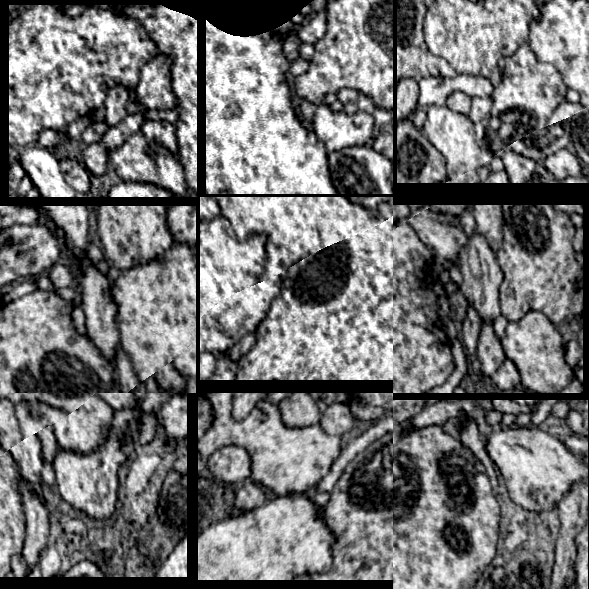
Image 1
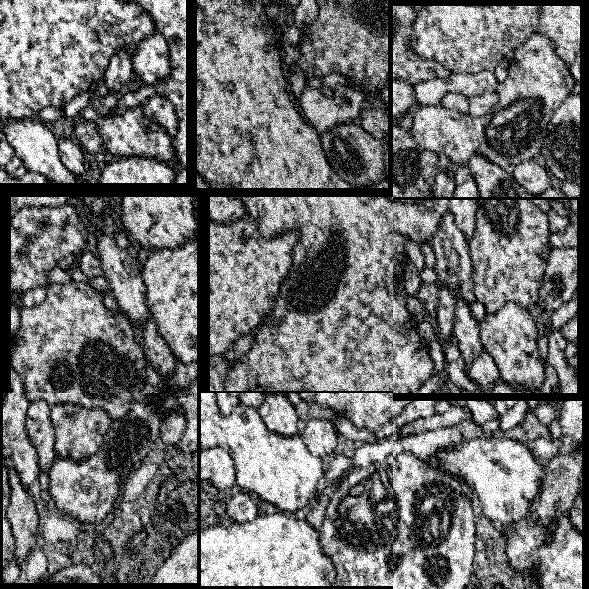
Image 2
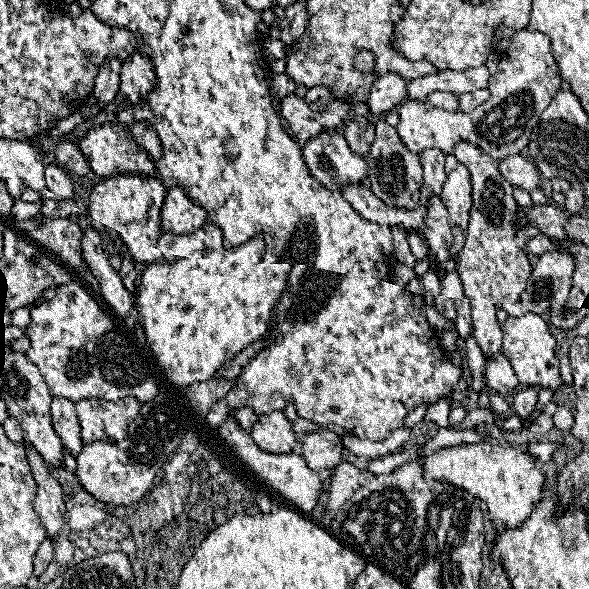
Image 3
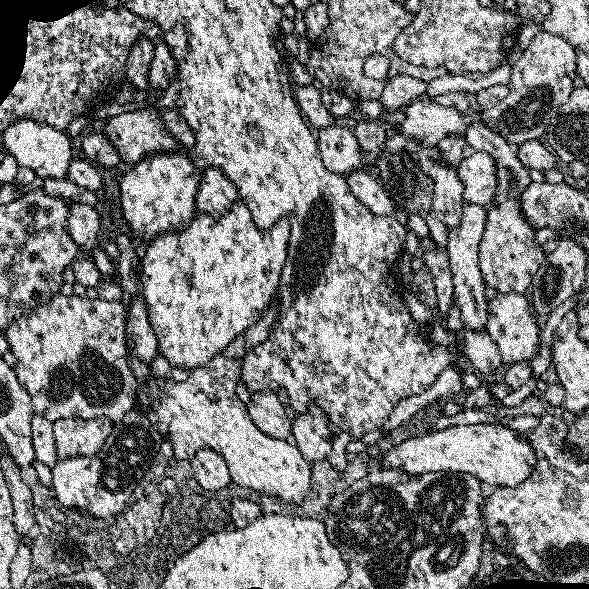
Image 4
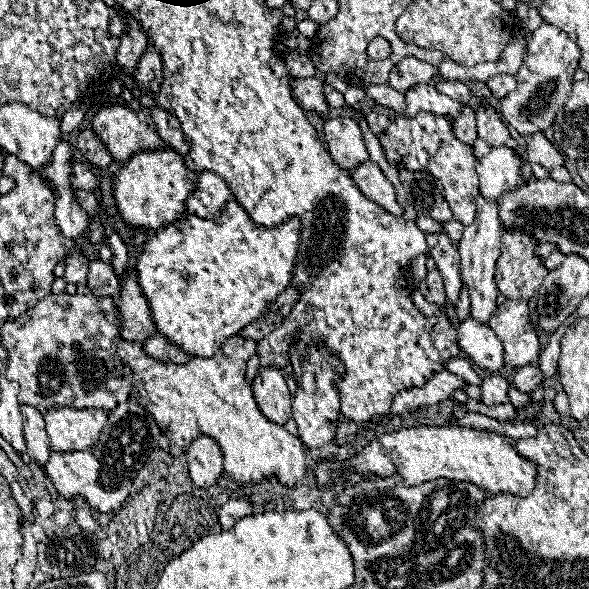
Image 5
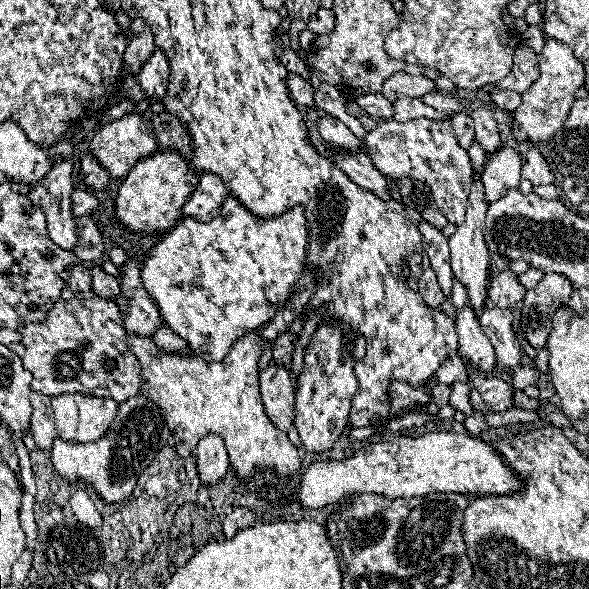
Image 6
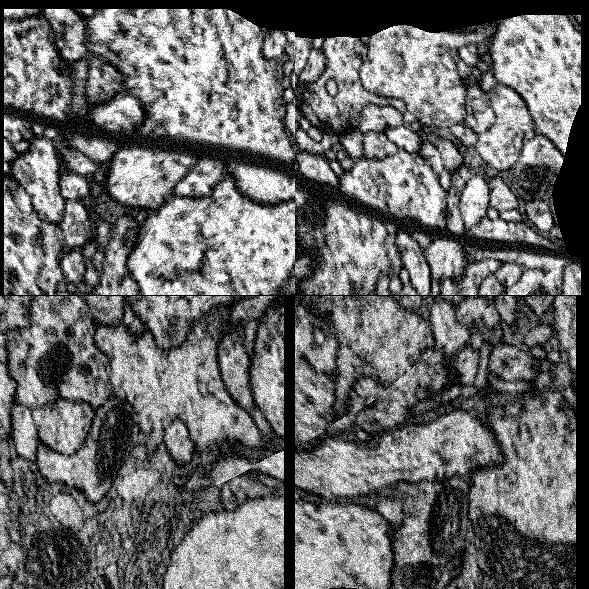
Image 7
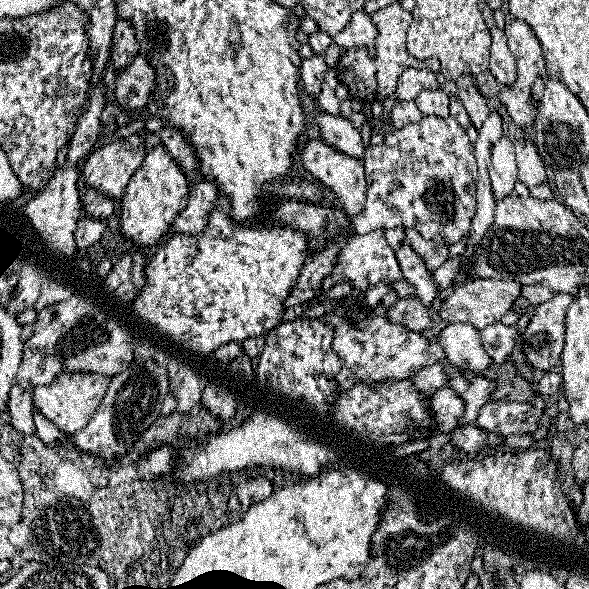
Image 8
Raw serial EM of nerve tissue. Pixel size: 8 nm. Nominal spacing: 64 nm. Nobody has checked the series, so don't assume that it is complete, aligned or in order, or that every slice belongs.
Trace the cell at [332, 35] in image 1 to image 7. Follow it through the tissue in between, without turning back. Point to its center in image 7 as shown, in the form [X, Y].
[345, 55]

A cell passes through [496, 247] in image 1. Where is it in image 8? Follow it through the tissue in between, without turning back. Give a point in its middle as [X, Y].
[503, 168]

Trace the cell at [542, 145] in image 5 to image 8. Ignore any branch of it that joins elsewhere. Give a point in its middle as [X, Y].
[531, 169]

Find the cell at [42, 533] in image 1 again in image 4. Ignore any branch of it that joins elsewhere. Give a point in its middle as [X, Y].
[25, 518]

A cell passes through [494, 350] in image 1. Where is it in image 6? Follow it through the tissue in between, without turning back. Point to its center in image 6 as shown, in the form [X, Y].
[470, 259]

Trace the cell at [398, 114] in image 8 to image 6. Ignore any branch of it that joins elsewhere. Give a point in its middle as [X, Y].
[409, 108]

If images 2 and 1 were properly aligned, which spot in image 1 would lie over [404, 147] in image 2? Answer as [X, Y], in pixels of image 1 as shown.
[411, 145]

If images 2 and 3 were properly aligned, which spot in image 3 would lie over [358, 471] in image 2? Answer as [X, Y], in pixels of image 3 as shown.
[362, 487]

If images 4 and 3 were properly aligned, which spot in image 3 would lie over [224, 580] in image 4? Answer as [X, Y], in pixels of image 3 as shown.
[247, 567]

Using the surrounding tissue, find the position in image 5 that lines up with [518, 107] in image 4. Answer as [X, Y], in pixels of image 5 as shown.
[524, 101]

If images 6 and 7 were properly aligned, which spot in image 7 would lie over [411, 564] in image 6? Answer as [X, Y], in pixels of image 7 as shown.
[440, 550]

